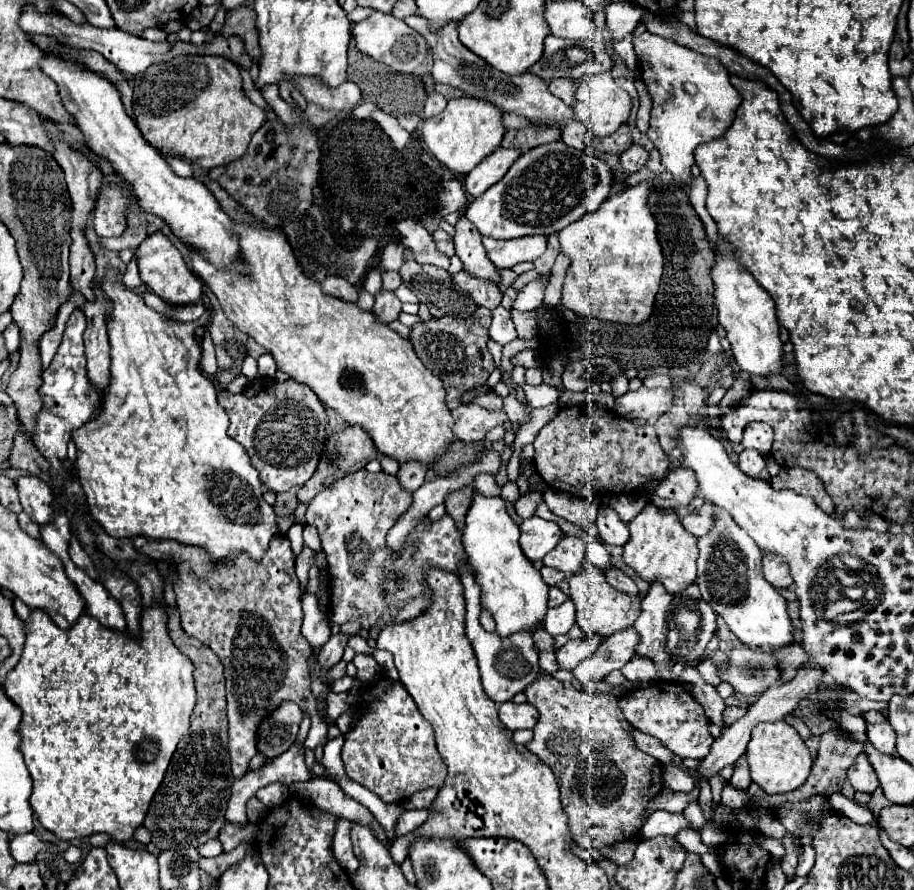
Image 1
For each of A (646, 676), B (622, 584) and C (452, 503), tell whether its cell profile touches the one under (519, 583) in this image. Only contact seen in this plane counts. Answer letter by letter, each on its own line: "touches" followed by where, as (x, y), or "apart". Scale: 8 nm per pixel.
A: apart
B: apart
C: touches (467, 510)

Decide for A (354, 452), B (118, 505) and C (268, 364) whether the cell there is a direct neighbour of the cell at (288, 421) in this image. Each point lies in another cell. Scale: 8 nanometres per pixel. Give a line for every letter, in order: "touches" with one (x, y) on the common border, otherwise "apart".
A: touches (317, 462)
B: touches (235, 439)
C: touches (267, 377)

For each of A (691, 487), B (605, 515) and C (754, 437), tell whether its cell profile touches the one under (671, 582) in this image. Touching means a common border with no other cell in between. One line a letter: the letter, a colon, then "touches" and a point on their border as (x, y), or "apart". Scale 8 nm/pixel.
A: touches (659, 507)
B: touches (629, 535)
C: apart

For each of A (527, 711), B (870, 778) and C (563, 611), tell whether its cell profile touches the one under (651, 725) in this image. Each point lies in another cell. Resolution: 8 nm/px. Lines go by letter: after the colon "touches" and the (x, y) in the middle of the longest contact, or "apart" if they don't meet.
A: apart
B: apart
C: apart

